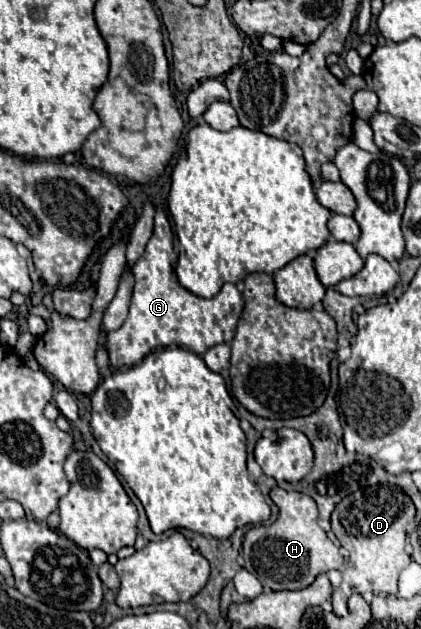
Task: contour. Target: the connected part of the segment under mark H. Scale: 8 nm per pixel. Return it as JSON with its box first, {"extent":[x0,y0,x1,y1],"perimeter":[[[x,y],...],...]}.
{"extent":[242,487,358,596],"perimeter":[[[274,487],[270,491],[270,497],[278,505],[280,515],[270,527],[254,527],[244,535],[244,545],[242,545],[244,569],[248,569],[250,573],[256,573],[258,581],[272,591],[304,589],[320,573],[325,573],[333,587],[332,595],[334,595],[334,589],[338,587],[350,589],[350,596],[358,593],[344,579],[346,565],[338,547],[328,538],[326,531],[318,525],[316,501],[304,493],[286,491],[280,487]]]}

